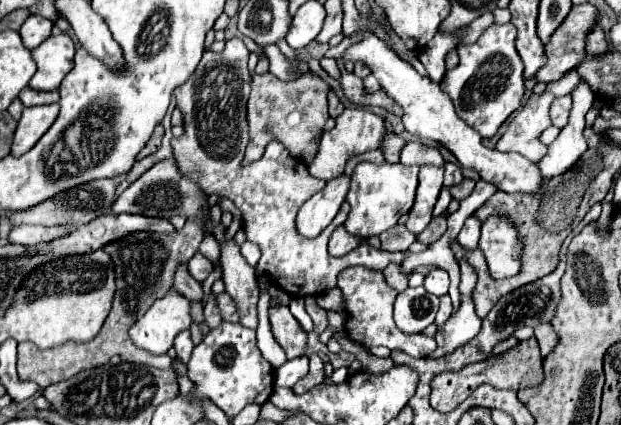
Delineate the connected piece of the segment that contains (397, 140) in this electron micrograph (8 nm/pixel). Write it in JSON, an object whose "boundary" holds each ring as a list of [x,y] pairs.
{"boundary":[[[388,133],[388,137],[382,141],[380,149],[384,149],[384,157],[388,163],[400,163],[400,151],[404,145],[406,145],[406,141],[402,137]]]}

